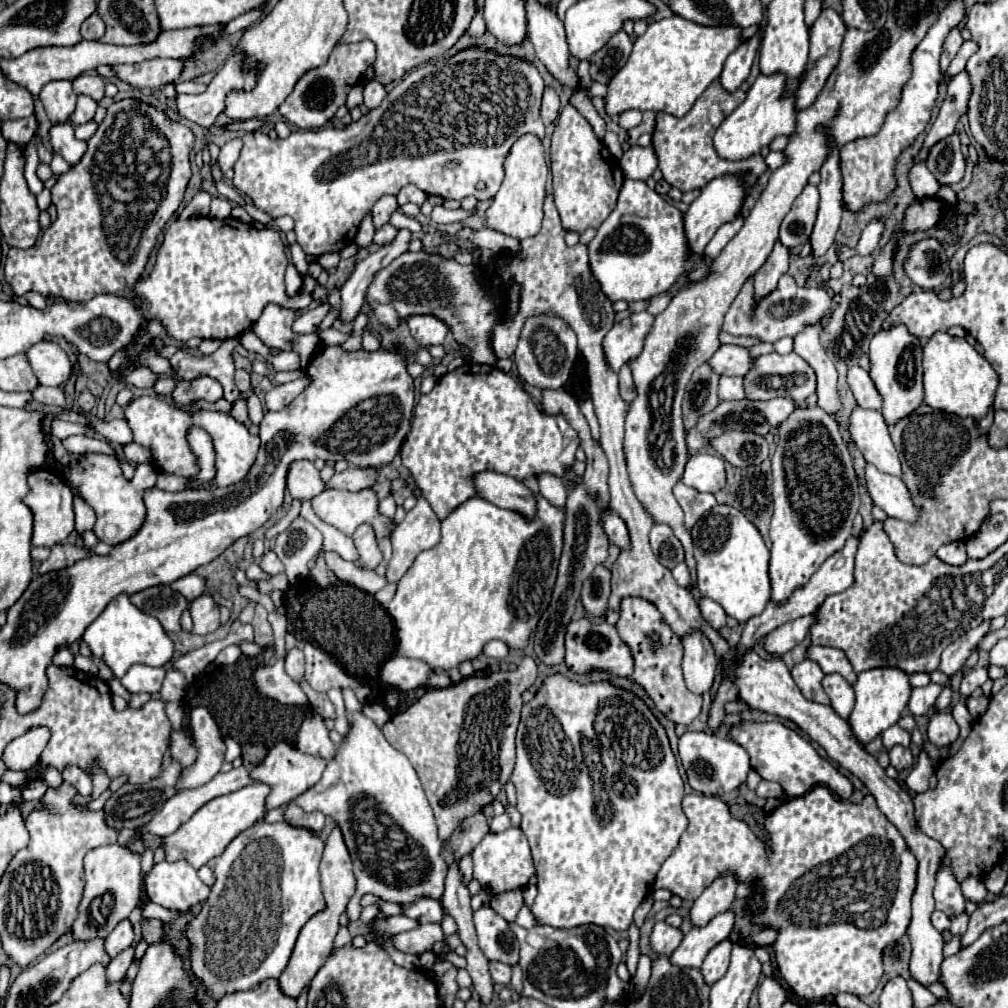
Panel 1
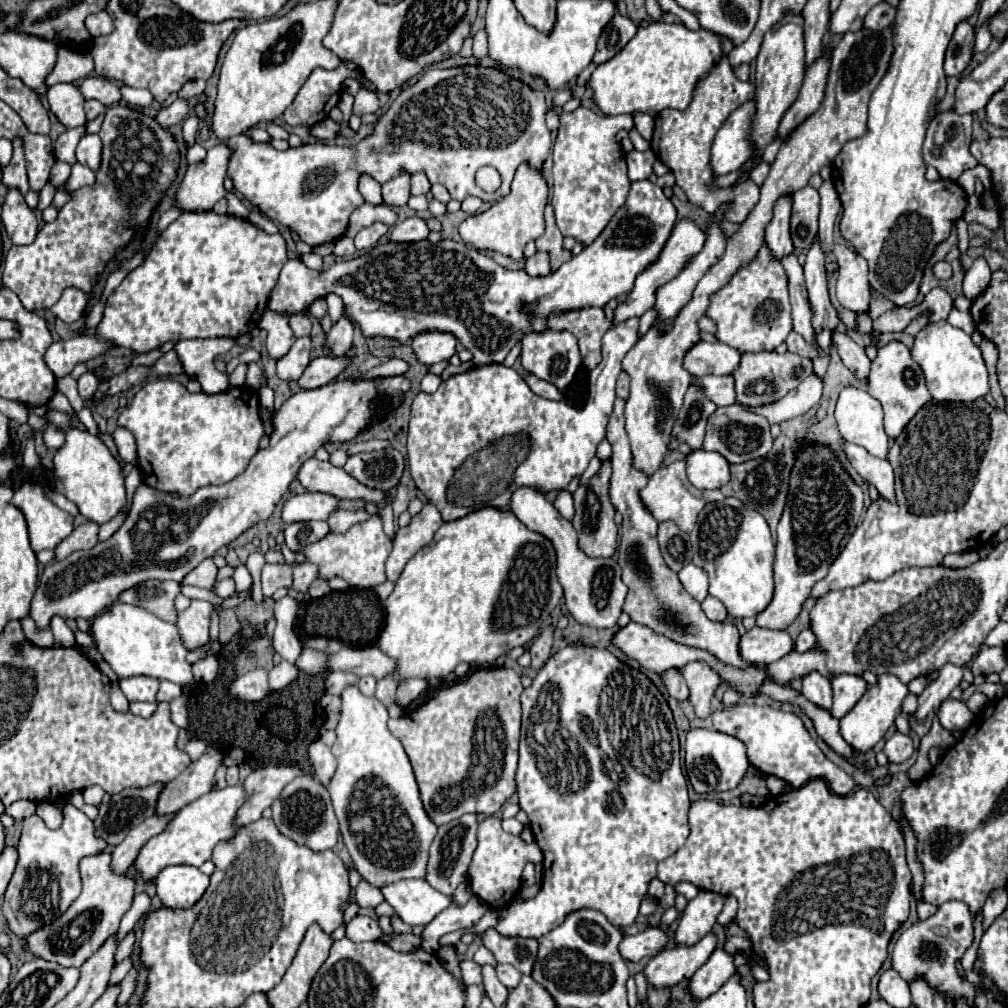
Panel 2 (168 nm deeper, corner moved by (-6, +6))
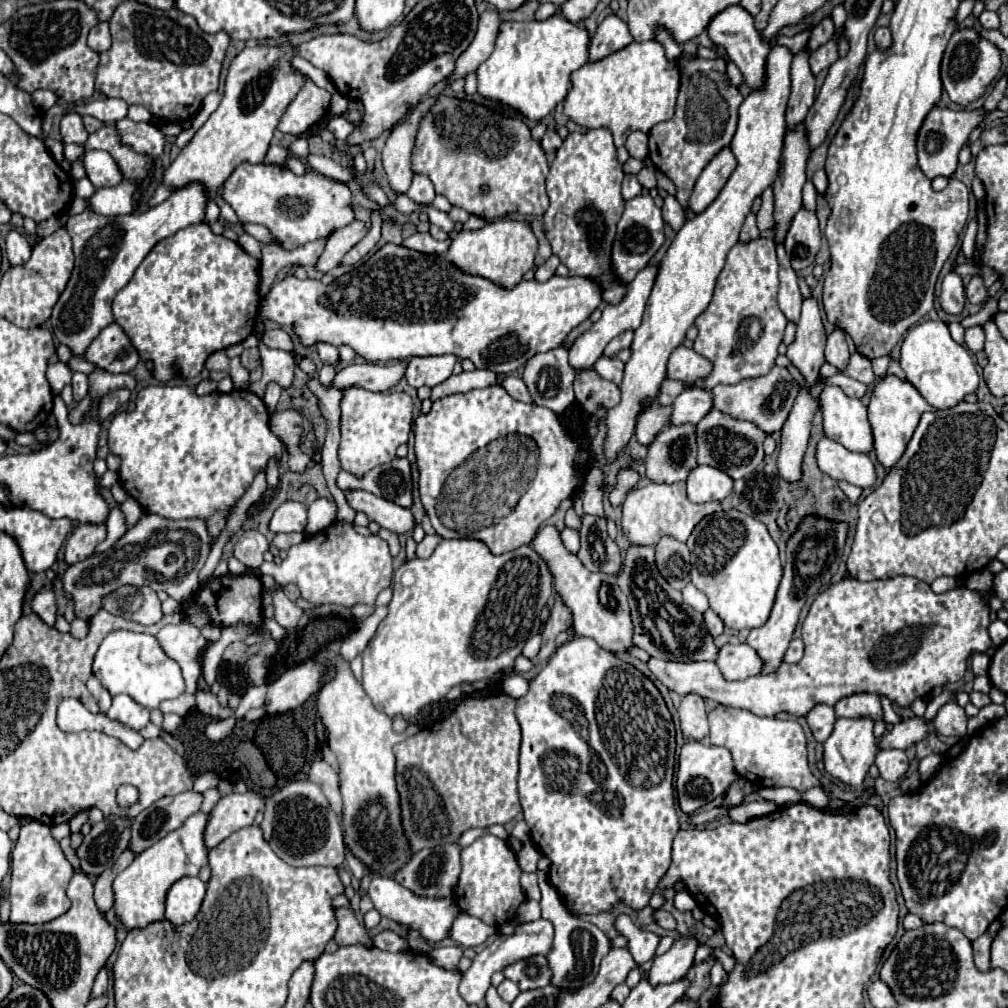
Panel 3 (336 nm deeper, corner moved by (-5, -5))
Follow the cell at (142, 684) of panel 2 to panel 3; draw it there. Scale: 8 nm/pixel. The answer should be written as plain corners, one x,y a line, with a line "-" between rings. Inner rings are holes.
116,695
112,699
112,707
108,709
106,715
134,731
140,731
150,721
150,711
140,707
138,703
134,703
128,695

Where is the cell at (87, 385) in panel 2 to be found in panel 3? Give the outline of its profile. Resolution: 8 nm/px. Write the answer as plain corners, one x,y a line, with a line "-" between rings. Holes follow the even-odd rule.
74,373
72,389
74,389
74,401
82,401
88,395
88,377
84,373

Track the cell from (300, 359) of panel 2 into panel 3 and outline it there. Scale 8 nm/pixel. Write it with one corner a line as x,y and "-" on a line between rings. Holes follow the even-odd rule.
266,385
266,391
264,391
264,403
266,403
266,407
268,407
268,411
270,413
274,413
274,409
276,409
276,403
278,403
278,399
280,399
280,393
282,393
282,389
278,387
278,385

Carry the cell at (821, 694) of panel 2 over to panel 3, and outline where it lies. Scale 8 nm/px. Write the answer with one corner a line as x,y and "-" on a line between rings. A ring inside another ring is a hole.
816,705
808,717
806,717
814,737
818,743
824,743
830,735
832,735
832,727
836,723
836,715
834,715
834,709
828,707
828,705

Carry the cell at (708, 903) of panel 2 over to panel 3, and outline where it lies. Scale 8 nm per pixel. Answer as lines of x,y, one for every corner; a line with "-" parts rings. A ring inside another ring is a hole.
682,937
674,941
674,945
664,955
654,959
648,971
648,983
656,987
656,985
666,985
666,983
674,983
676,979
682,979
692,967
696,949
698,949
698,941
694,937

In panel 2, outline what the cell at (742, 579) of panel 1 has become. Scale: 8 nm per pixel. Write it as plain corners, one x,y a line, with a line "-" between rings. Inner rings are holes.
737,498
707,504
691,532
693,564
709,574
709,594
719,598
735,618
757,616
773,598
773,556
775,542
759,512
753,512

